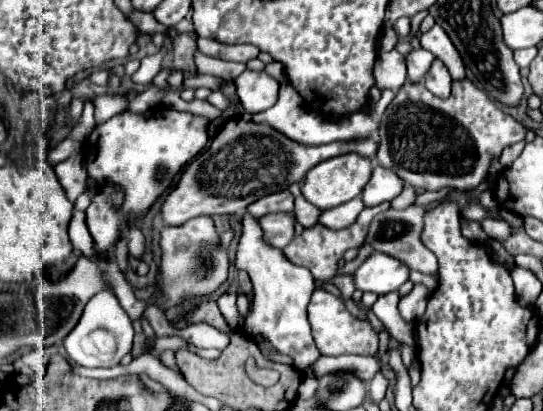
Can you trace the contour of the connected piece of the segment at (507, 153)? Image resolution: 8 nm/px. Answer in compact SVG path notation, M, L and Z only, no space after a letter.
M520 140L520 142L516 142L516 144L508 146L508 148L504 148L502 154L500 154L500 164L502 164L502 166L510 166L510 164L520 156L524 144L526 144L526 140Z

